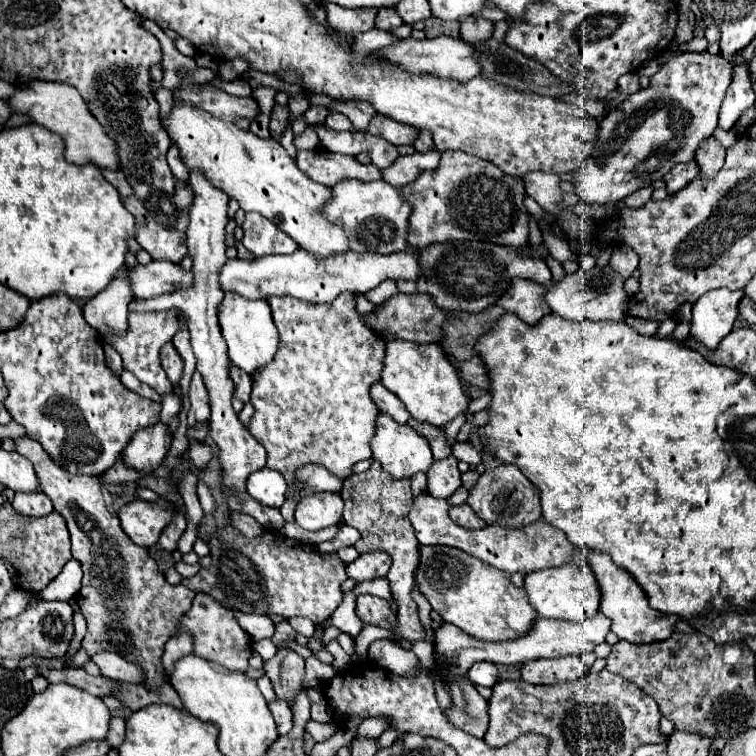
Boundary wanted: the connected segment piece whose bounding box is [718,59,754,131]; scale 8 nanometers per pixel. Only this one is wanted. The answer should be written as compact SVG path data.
M736 59L736 65L736 79L732 81L732 87L728 87L718 119L718 127L724 131L734 129L742 113L754 105L754 91L752 83L748 83L748 71L744 71L744 63L740 63L740 59Z

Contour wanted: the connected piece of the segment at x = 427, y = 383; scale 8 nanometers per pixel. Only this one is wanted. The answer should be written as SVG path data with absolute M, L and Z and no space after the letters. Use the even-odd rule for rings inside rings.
M388 341L382 379L384 387L392 391L422 423L430 423L436 427L444 427L452 423L458 415L468 413L468 397L462 391L462 383L458 379L456 369L446 359L446 353L440 345L420 345L412 341Z

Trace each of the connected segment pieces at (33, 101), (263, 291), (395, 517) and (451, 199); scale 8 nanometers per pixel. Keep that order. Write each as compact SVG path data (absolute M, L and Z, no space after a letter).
M30 81L26 87L18 87L14 95L8 99L8 105L12 113L28 115L36 125L46 127L48 131L56 133L64 141L64 157L70 163L94 163L98 167L116 169L116 147L112 147L112 141L108 135L104 135L104 129L96 123L92 113L88 111L84 99L80 99L80 93L76 89L70 89L64 83L50 83L50 81Z
M302 249L292 255L268 255L256 257L252 261L230 259L220 269L220 287L222 291L244 295L246 299L270 299L274 295L290 295L314 303L330 303L340 293L364 293L382 283L384 279L416 279L418 275L416 255L412 251L402 251L396 255L380 255L380 253L348 253L334 255L328 263L320 263L312 259L312 255Z
M372 463L368 471L352 475L344 479L344 487L340 491L344 499L344 517L342 521L350 527L356 527L362 533L360 543L356 543L358 553L374 553L374 551L384 551L392 559L392 567L386 575L390 581L390 591L392 597L398 601L398 623L392 631L380 629L380 627L362 627L360 635L354 639L354 651L360 657L368 655L368 647L376 639L422 639L422 625L418 619L418 607L410 595L414 589L414 571L418 567L418 553L420 553L420 543L414 535L414 527L408 519L410 505L412 505L412 493L410 493L410 479L392 479L380 463Z
M444 151L438 171L424 171L416 181L402 187L404 195L412 199L412 231L408 241L412 247L428 247L430 243L444 243L448 239L480 239L506 247L528 245L528 211L524 207L524 183L520 177L500 171L500 167L464 151Z

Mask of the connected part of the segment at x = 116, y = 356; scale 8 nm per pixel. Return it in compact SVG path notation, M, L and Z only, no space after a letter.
M104 344L103 348L108 367L119 377L123 371L120 354L110 344Z

